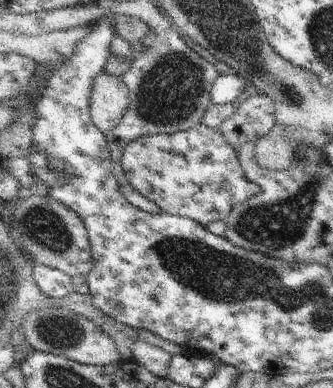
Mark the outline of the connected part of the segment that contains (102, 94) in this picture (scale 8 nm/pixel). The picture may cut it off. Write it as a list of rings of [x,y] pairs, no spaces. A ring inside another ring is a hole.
[[[102,69],[93,80],[91,113],[94,122],[106,134],[120,126],[122,119],[131,107],[131,90],[115,74]]]

